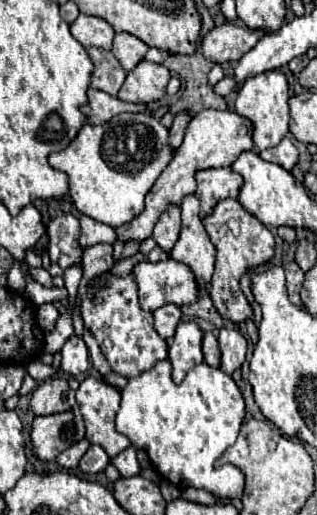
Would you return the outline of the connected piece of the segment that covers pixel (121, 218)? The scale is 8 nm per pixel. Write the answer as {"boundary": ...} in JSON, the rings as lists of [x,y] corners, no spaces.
{"boundary":[[[120,113],[104,127],[86,123],[64,151],[50,155],[50,165],[70,177],[70,197],[82,215],[120,227],[144,211],[146,193],[174,153],[168,145],[168,129],[158,119],[142,113]]]}

